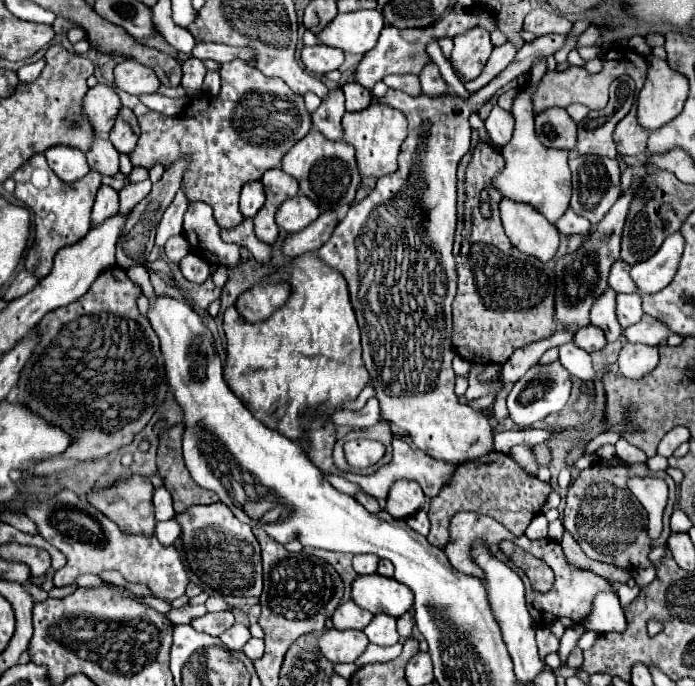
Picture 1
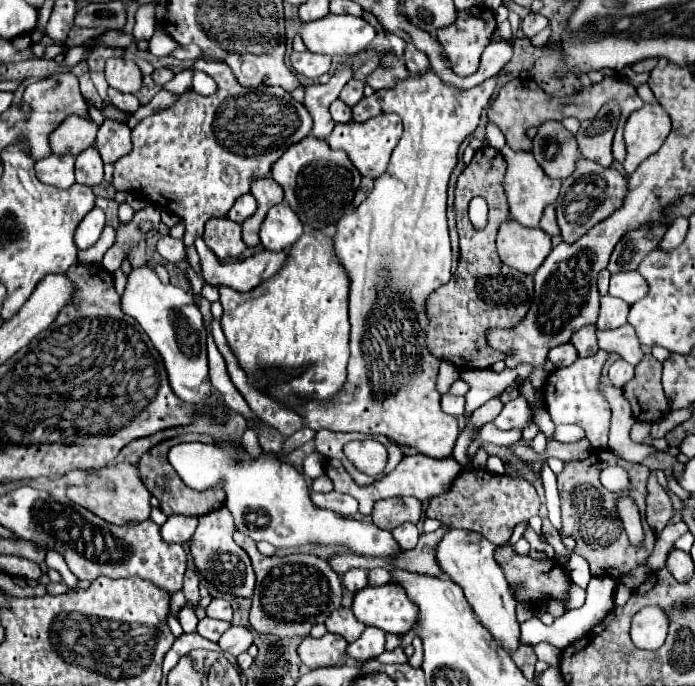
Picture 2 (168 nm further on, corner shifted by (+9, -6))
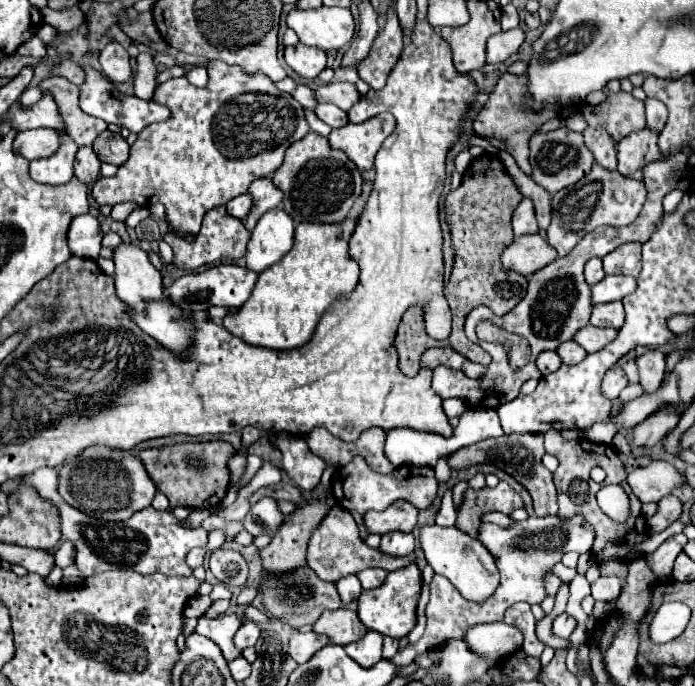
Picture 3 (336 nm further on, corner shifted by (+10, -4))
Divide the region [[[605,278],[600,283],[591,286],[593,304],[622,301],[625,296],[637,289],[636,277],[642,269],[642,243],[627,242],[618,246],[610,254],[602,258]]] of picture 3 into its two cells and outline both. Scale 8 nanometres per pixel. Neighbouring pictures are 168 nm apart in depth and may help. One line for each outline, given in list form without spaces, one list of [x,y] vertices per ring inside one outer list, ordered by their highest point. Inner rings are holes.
[[[627,242],[602,258],[605,275],[637,277],[642,269],[642,243]]]
[[[617,274],[606,275],[600,283],[591,286],[593,304],[622,301],[637,289],[636,277]]]

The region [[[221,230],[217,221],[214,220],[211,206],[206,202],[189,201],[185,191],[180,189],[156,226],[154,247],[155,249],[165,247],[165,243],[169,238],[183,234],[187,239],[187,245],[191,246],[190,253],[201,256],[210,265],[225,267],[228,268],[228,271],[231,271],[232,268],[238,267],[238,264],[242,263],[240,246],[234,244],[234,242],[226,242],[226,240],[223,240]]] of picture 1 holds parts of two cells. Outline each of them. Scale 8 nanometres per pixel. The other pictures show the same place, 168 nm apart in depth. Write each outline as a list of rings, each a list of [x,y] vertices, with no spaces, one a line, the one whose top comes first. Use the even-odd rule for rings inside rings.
[[[183,189],[178,190],[175,199],[167,207],[159,224],[156,226],[155,249],[165,247],[165,243],[169,238],[182,234],[184,214],[189,203],[190,201],[185,191]]]
[[[190,201],[182,225],[182,234],[187,239],[187,245],[191,246],[190,253],[201,256],[210,265],[231,271],[242,263],[240,246],[223,240],[221,230],[209,204]]]

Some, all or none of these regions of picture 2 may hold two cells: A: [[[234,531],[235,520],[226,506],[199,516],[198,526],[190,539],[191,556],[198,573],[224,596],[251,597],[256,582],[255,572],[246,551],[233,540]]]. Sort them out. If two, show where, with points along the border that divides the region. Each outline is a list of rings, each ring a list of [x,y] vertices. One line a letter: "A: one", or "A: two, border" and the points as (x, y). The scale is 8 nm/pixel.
A: one

